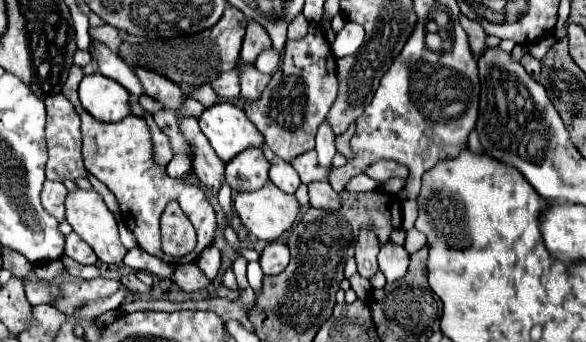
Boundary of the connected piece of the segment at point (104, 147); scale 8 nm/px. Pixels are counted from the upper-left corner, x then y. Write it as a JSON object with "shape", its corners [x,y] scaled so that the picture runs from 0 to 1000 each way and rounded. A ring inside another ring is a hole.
{"shape":[[[125,190],[118,202],[118,225],[108,249],[108,272],[111,284],[125,301],[128,325],[138,342],[138,401],[142,401],[142,471],[145,488],[155,512],[162,512],[169,529],[176,529],[200,576],[203,605],[206,605],[206,629],[210,629],[210,652],[230,681],[234,711],[244,734],[251,734],[254,746],[265,746],[285,769],[295,763],[309,763],[309,769],[329,769],[340,740],[357,722],[367,699],[367,617],[360,605],[360,594],[353,588],[346,553],[333,547],[323,523],[292,523],[282,500],[282,488],[271,488],[261,477],[261,418],[258,418],[258,395],[254,395],[254,371],[244,348],[220,336],[210,354],[200,360],[176,360],[159,348],[152,330],[145,330],[145,319],[135,301],[135,243],[142,231],[142,196]],[[302,582],[312,623],[323,635],[323,646],[329,652],[333,675],[336,675],[336,716],[333,728],[316,746],[316,751],[292,751],[282,746],[275,734],[275,693],[271,693],[271,640],[275,623],[282,611],[282,599],[288,588]]]}

